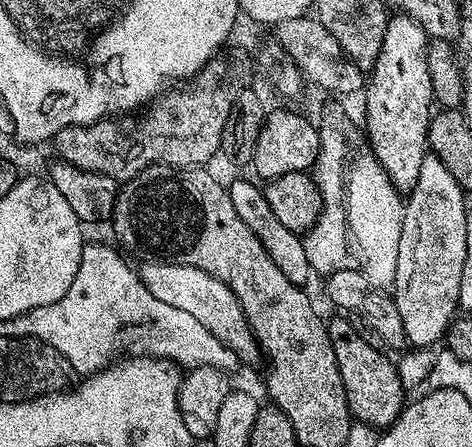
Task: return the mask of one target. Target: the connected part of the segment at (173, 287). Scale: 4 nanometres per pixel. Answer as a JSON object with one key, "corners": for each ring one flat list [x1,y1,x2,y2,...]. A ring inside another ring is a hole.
{"corners":[[144,260,138,266,138,273,146,289,162,304,170,304,170,308,182,308,182,312,190,312,194,320,206,327,219,342,236,353,241,363,252,362,261,357,260,345,248,326,242,304,238,296,229,286,222,284,210,272,202,272,202,268,190,268,173,262]]}

